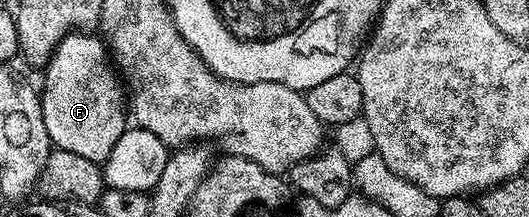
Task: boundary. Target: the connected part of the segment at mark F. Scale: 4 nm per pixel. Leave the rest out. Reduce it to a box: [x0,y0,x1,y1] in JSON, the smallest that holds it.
[39,32,126,163]

